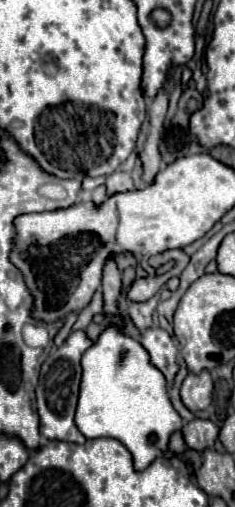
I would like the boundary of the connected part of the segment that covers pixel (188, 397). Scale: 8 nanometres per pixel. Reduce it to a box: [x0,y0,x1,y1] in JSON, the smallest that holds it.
[181,371,213,413]

